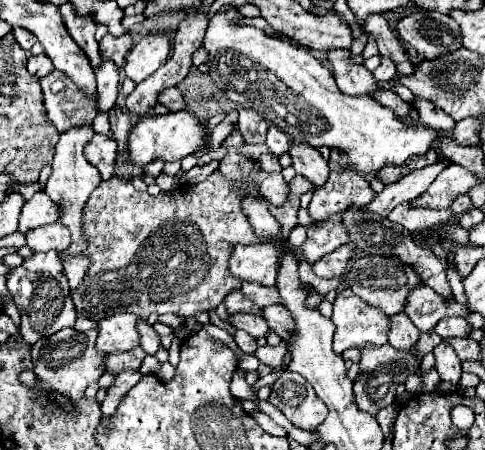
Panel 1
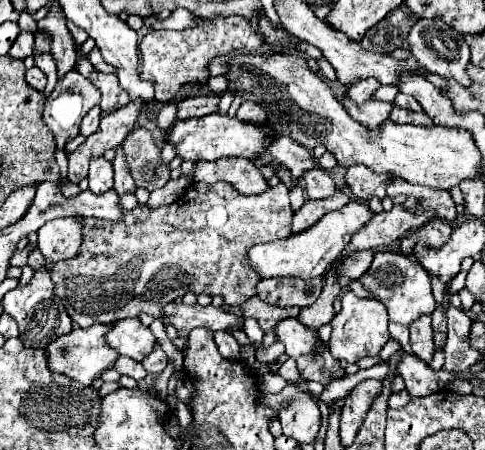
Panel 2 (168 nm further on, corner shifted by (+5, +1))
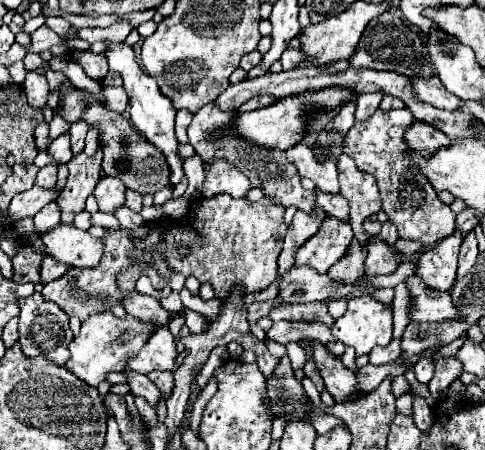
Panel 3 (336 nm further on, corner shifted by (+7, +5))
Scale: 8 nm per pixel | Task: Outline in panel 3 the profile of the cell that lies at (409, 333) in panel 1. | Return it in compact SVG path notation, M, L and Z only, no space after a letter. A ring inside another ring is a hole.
M410 391L412 395L412 417L414 417L414 423L420 431L428 431L430 425L432 425L432 409L428 405L428 401L420 395L416 395L414 391Z

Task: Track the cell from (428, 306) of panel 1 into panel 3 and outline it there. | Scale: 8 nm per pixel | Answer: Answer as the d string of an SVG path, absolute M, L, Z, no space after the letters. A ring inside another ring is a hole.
M420 357L420 361L414 365L414 371L416 371L416 379L420 383L428 383L432 379L432 373L434 373L434 359Z

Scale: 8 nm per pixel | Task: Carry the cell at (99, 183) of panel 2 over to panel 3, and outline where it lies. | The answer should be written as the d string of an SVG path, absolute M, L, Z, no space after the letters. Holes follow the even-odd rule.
M100 177L96 189L94 189L94 197L100 205L100 211L104 213L114 213L114 209L118 209L120 205L124 205L124 183L120 183L120 179L116 177Z

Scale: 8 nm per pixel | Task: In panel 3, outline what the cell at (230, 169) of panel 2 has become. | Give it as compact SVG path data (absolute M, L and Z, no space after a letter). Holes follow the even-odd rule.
M212 159L212 163L204 163L204 197L212 197L216 193L246 197L250 189L250 179L238 171L238 167L232 167L228 159Z

